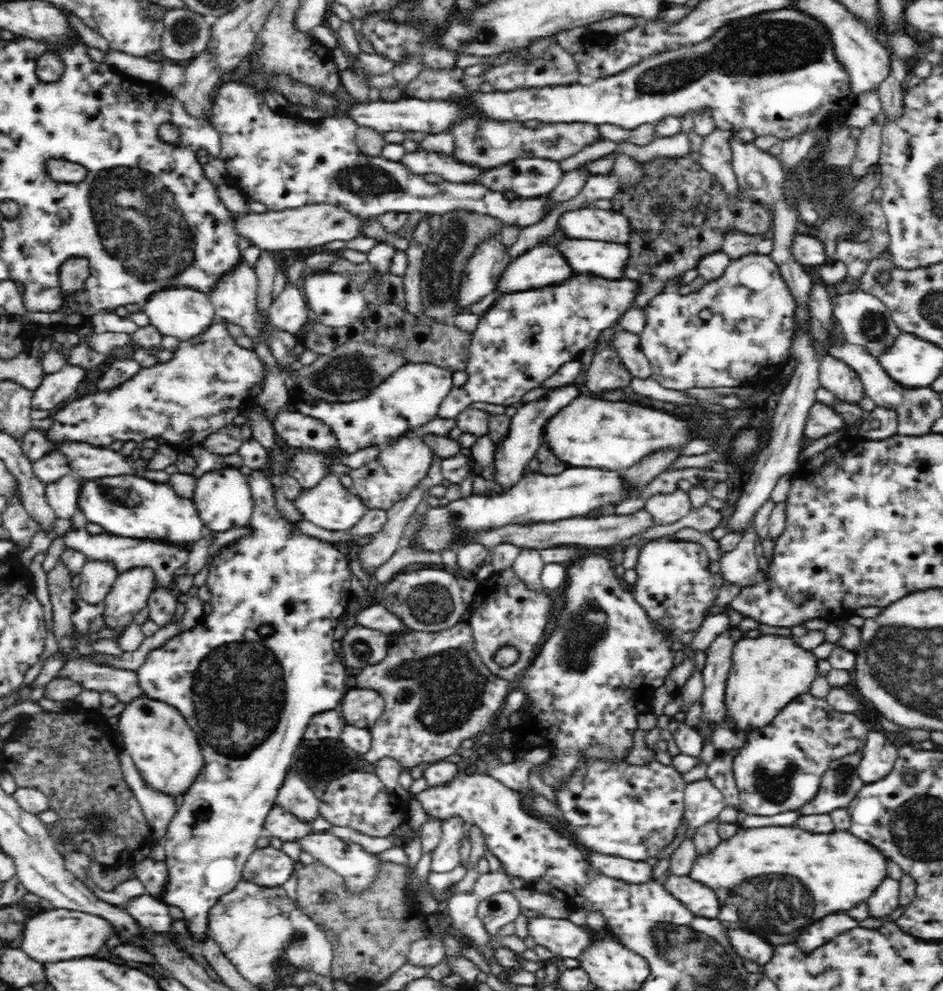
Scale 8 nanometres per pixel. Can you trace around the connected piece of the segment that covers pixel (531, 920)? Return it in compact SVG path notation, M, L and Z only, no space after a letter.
M526 916L524 926L536 944L561 958L576 959L582 947L593 939L581 926L575 925L568 918Z

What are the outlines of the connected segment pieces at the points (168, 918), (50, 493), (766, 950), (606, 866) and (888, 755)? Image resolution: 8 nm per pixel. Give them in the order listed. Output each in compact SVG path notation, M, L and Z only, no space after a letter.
M144 894L128 902L126 908L142 930L157 934L172 934L174 918L166 902Z
M74 474L45 484L45 499L56 518L70 520L77 509L77 494L81 480Z
M726 925L725 935L727 936L733 951L742 959L752 961L761 966L770 960L772 947L756 934L742 930L741 927Z
M584 850L587 861L602 874L626 882L644 882L649 878L649 868L646 861L630 860L618 855L599 853L598 851Z
M871 731L868 737L858 768L865 783L888 774L898 758L898 748L882 732Z

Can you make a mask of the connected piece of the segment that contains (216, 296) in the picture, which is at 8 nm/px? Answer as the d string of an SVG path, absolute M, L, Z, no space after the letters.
M240 252L240 258L228 272L222 272L207 290L215 313L243 328L244 335L256 340L259 318L254 314L255 290L258 284L253 266Z

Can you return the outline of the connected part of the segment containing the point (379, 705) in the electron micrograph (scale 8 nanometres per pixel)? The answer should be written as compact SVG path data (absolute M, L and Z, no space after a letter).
M354 686L345 691L340 712L347 724L358 728L370 728L385 708L385 698L374 688Z

